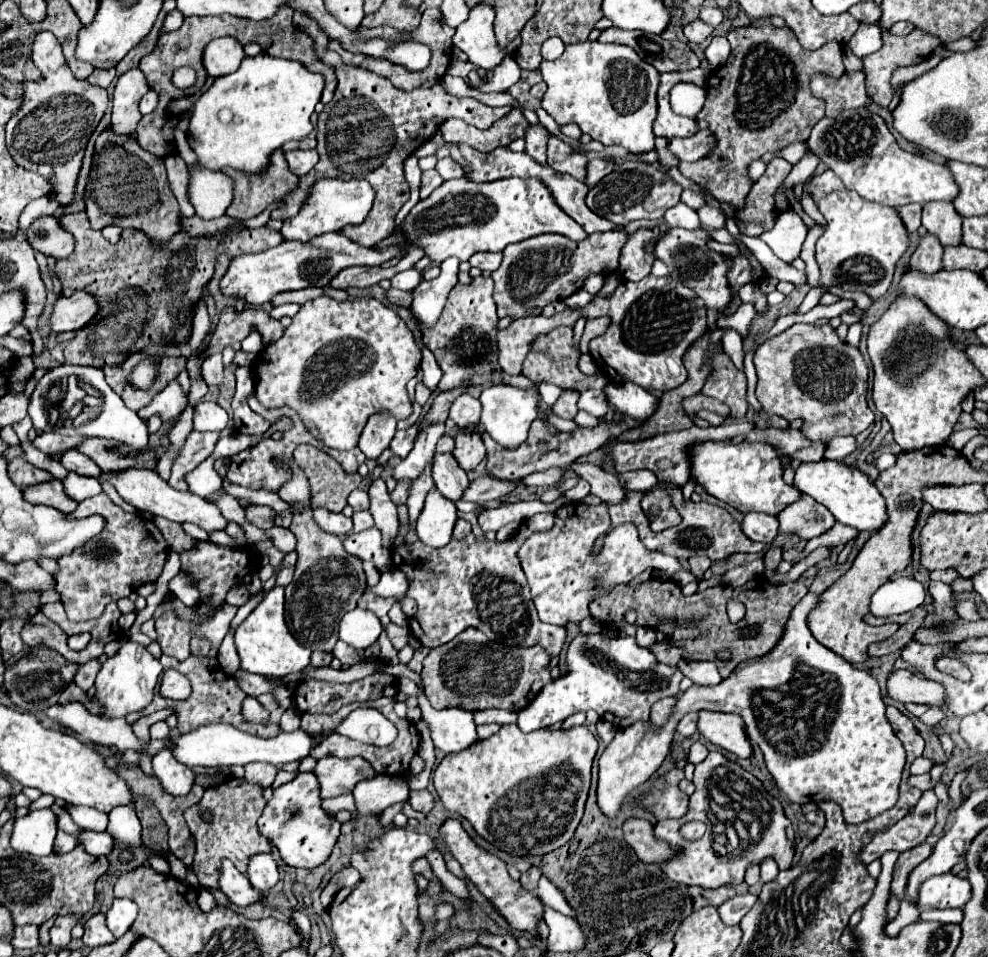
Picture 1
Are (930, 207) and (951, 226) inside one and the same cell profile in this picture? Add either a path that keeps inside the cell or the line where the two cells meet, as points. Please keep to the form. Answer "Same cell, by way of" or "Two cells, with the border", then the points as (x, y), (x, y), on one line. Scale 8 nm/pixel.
Same cell, by way of (949, 222)

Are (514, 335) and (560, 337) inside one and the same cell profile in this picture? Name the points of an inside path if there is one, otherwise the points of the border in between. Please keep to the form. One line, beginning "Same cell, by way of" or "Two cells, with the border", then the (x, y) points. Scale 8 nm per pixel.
Two cells, with the border (522, 373), (522, 365), (529, 353), (530, 345), (532, 345), (538, 335), (548, 334), (557, 326), (574, 326)

